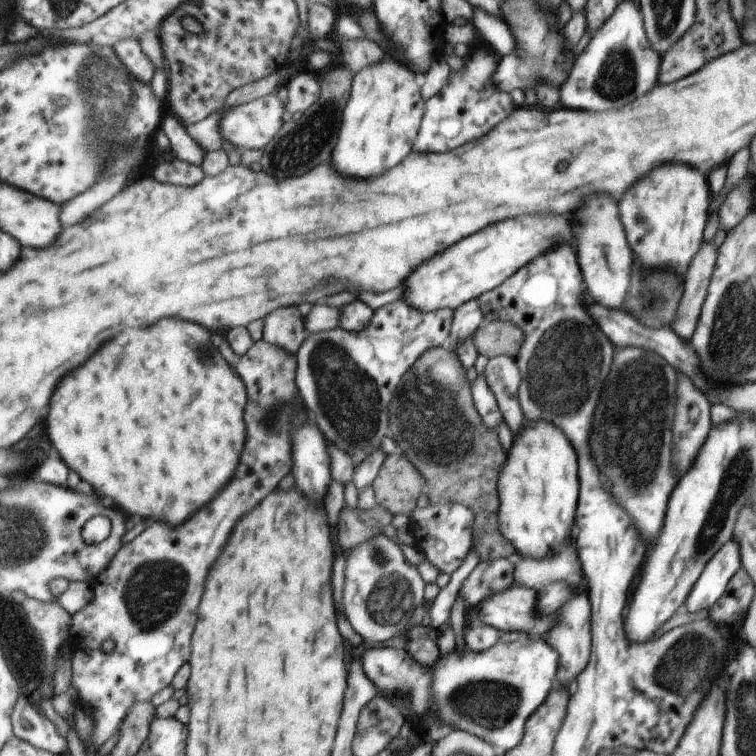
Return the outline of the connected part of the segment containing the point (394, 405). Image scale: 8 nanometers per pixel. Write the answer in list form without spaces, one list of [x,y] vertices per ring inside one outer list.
[[[431,347],[419,355],[407,372],[407,380],[403,380],[403,388],[399,388],[395,400],[391,400],[390,422],[388,434],[396,443],[397,451],[426,477],[424,494],[428,504],[459,503],[474,513],[475,540],[472,540],[472,546],[478,560],[507,559],[517,553],[515,545],[500,531],[498,521],[497,480],[507,458],[507,448],[503,448],[503,436],[499,436],[499,432],[482,424],[471,398],[471,376],[467,376],[467,368],[463,368],[460,356],[451,347]]]

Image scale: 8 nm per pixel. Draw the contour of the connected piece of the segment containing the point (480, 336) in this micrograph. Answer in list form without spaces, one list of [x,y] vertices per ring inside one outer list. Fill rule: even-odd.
[[[496,319],[484,321],[472,336],[477,354],[488,359],[503,354],[515,357],[524,342],[522,329],[509,321]]]

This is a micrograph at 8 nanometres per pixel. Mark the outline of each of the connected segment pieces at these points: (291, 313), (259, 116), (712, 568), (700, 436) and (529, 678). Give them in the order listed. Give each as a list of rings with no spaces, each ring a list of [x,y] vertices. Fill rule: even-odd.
[[[295,306],[277,308],[262,318],[262,338],[269,344],[287,348],[287,352],[295,352],[295,348],[305,338],[305,330],[301,326],[301,314]]]
[[[273,94],[235,105],[221,117],[222,137],[238,150],[262,149],[280,130],[281,108]]]
[[[729,539],[717,552],[715,560],[707,564],[703,576],[699,576],[699,584],[695,584],[695,592],[691,592],[691,600],[687,600],[687,612],[699,612],[709,608],[723,594],[725,585],[731,575],[740,569],[739,547],[733,539]]]
[[[679,374],[679,416],[675,416],[675,472],[685,474],[709,430],[710,402]]]
[[[519,638],[507,644],[497,642],[483,652],[471,652],[467,647],[459,652],[454,648],[448,653],[439,653],[428,669],[405,650],[389,646],[367,649],[360,655],[360,663],[365,676],[375,685],[377,695],[390,701],[400,711],[404,722],[416,722],[427,713],[436,713],[441,725],[481,737],[488,744],[495,745],[502,755],[521,742],[526,720],[545,702],[551,690],[551,680],[557,676],[555,672],[561,666],[555,649],[543,640],[532,642],[527,638]]]

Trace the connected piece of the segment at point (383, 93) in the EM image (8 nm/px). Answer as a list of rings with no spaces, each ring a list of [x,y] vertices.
[[[389,56],[363,67],[353,74],[350,96],[342,110],[338,128],[339,148],[331,156],[331,164],[343,176],[371,178],[405,158],[418,134],[417,126],[424,115],[423,100],[415,75]]]

